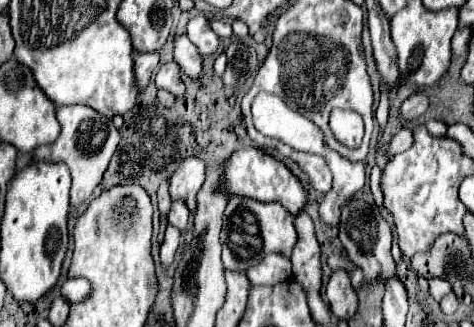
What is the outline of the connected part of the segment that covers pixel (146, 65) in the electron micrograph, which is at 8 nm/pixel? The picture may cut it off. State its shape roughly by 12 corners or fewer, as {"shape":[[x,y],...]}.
{"shape":[[134,53],[134,77],[140,89],[158,67],[158,53]]}

